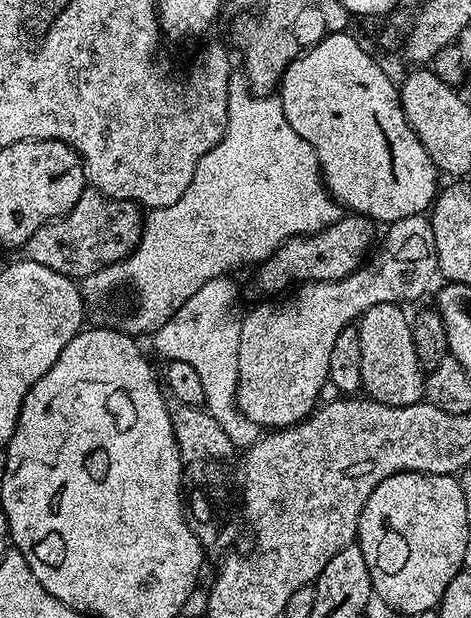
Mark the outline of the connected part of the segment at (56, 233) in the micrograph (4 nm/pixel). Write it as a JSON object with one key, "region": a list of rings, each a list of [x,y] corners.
{"region":[[[88,186],[72,210],[40,226],[40,230],[22,245],[20,252],[25,259],[40,262],[40,266],[48,266],[48,270],[56,270],[56,274],[71,278],[95,276],[108,266],[122,263],[137,248],[143,223],[143,209],[133,200],[111,200],[97,188]]]}

